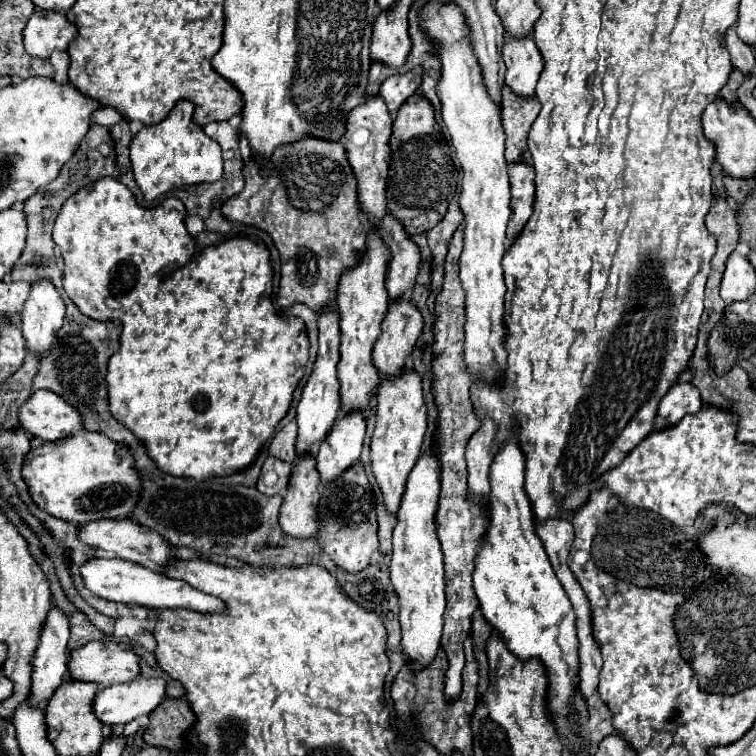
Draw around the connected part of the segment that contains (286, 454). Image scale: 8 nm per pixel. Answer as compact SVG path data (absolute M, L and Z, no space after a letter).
M291 421L273 437L273 441L269 445L269 455L277 457L281 461L293 463L293 459L295 459L295 439L297 439L297 423Z

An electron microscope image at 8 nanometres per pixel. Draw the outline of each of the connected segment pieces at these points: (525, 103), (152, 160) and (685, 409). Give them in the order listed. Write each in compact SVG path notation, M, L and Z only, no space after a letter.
M503 85L501 91L503 97L503 127L507 135L507 151L505 159L507 163L529 163L531 165L531 155L527 149L527 133L539 115L541 103L535 101L535 97L525 99L515 95L507 85Z
M179 101L161 123L143 127L131 141L129 157L135 181L147 201L183 185L213 183L223 175L221 147L207 137L199 125L195 129L191 101Z
M675 383L659 403L655 429L665 429L679 423L687 413L697 413L701 405L703 401L699 389L693 383Z

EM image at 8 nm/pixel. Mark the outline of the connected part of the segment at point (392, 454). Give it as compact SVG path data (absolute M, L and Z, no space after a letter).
M403 369L401 375L383 379L377 387L377 425L371 439L371 463L375 479L383 491L391 513L399 509L407 477L421 453L427 431L427 405L421 393L421 377L415 369Z

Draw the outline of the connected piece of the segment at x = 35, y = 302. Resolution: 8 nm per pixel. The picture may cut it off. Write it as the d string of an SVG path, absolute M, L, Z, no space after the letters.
M49 279L31 285L31 295L21 313L21 331L25 345L39 359L47 357L53 349L57 333L63 325L65 305Z

